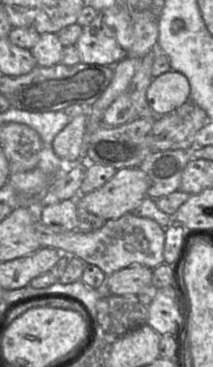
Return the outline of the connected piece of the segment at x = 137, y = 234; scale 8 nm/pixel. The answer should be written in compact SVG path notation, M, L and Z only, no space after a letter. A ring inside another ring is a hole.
M36 212L35 232L41 247L54 248L63 254L76 256L87 264L99 267L107 276L135 264L154 269L164 263L165 229L154 220L133 213L107 220L99 230L92 233L78 230L56 233L38 220Z

